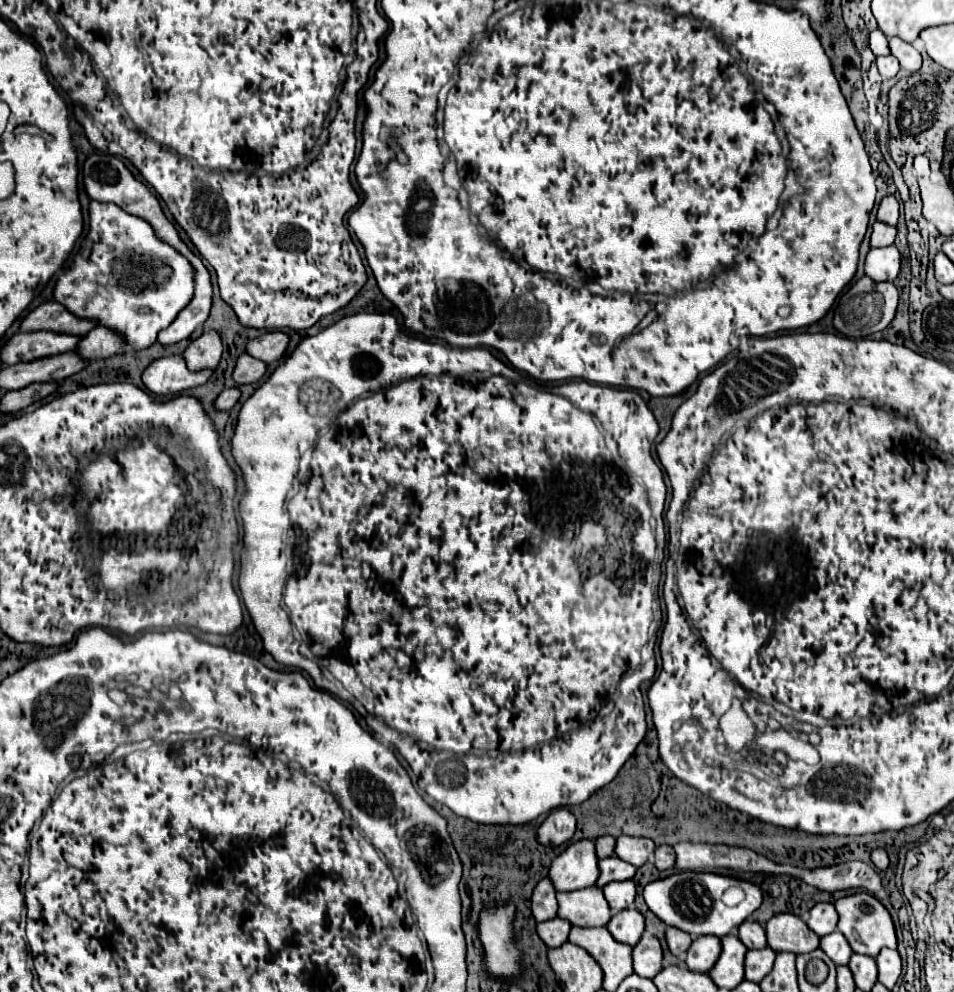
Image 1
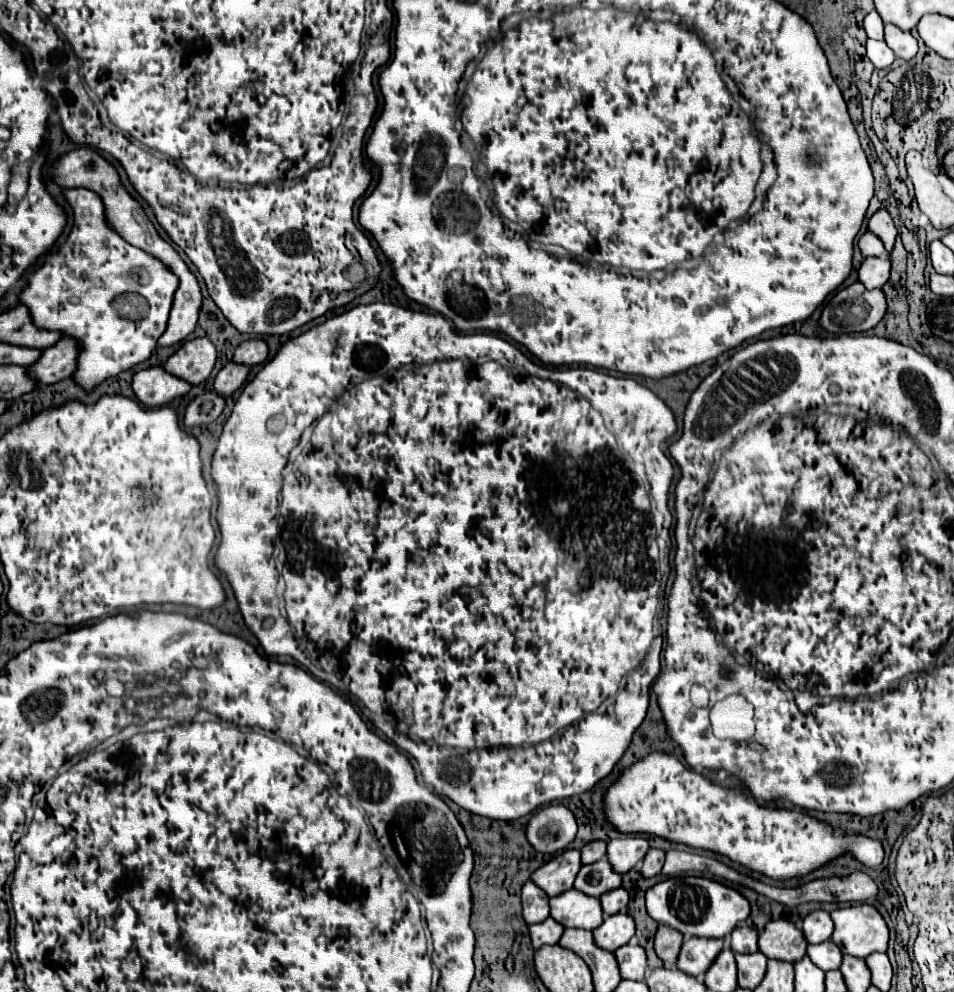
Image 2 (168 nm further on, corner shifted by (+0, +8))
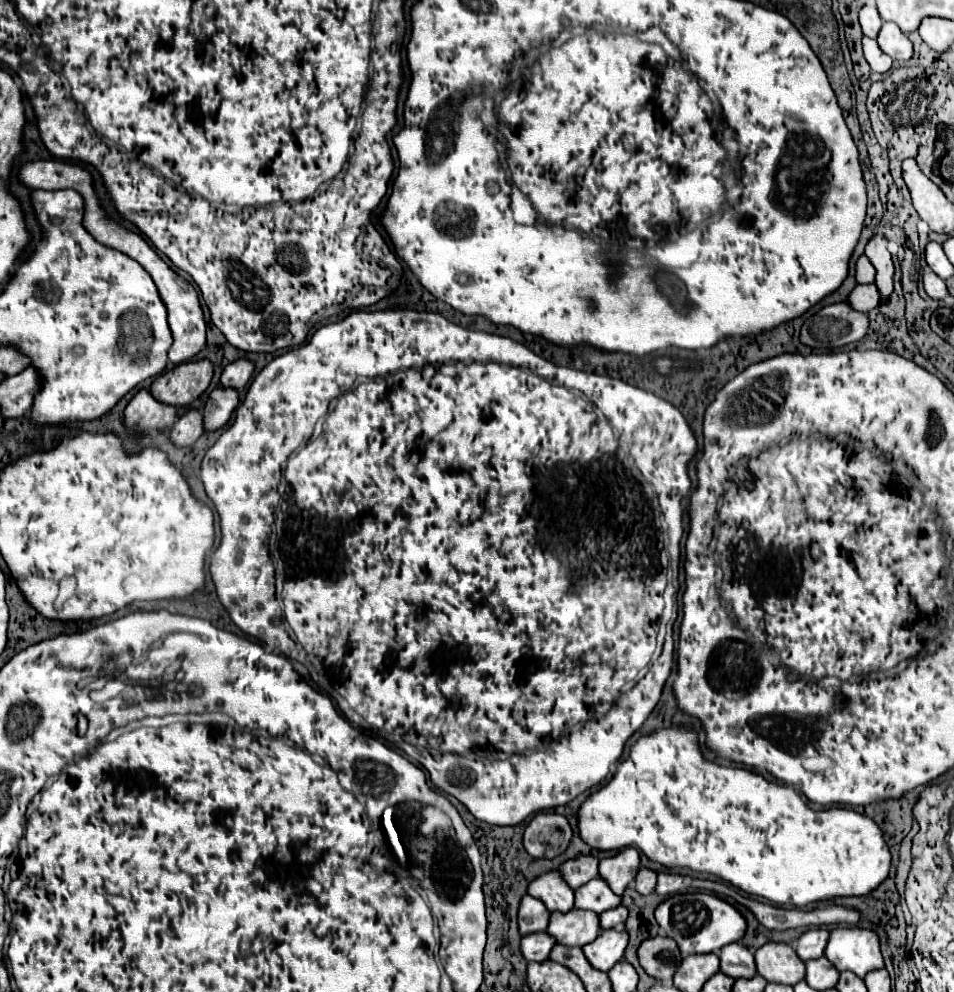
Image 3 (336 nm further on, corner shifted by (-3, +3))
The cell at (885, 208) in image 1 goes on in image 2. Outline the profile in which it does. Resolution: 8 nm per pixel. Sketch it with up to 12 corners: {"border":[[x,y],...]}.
{"border":[[885,208],[871,216],[869,230],[891,252],[897,230]]}

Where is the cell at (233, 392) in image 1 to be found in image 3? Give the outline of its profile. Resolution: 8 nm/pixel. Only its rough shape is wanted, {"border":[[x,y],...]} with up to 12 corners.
{"border":[[192,409],[174,423],[170,441],[190,447],[204,433],[200,411]]}

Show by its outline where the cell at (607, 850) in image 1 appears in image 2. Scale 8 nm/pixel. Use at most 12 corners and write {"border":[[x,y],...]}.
{"border":[[593,840],[581,848],[583,864],[601,860],[607,842]]}

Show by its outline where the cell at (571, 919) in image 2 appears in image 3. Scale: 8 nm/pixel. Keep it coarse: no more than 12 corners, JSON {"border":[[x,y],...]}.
{"border":[[552,913],[546,933],[566,947],[598,937],[598,915]]}

